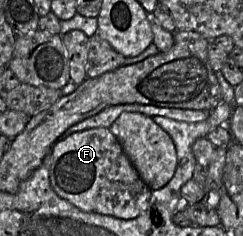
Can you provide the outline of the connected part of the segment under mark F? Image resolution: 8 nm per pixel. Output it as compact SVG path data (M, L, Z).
M92 128L59 139L50 152L49 179L55 193L82 211L134 219L148 210L152 190L140 178L109 128Z

